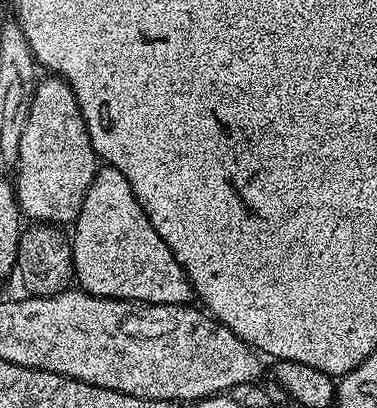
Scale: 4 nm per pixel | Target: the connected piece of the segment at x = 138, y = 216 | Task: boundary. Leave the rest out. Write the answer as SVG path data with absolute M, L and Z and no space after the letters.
M104 164L96 168L93 183L85 191L85 203L73 223L71 254L75 264L75 281L78 288L95 297L116 297L122 301L144 301L150 305L185 305L192 300L193 290L187 272L177 263L173 251L157 235L155 225L149 223L147 211L141 207L133 187L121 171Z

